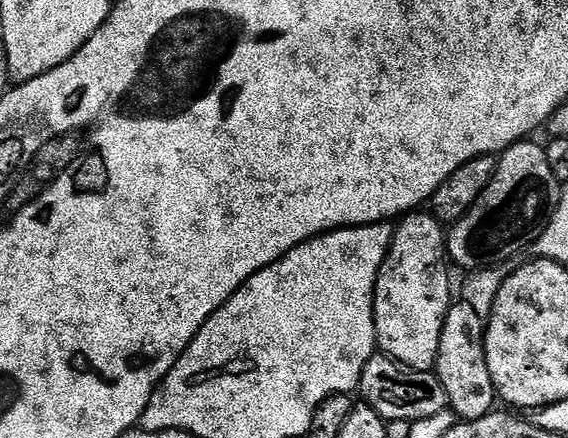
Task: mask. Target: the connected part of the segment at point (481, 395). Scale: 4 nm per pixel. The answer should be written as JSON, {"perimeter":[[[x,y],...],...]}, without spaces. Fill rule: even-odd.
{"perimeter":[[[462,301],[452,302],[445,317],[445,329],[441,329],[441,349],[437,349],[434,372],[441,385],[445,385],[448,408],[463,421],[490,415],[497,407],[493,377],[489,377],[485,361],[486,332],[485,318],[472,306]]]}

